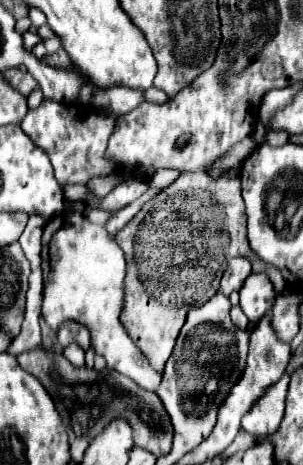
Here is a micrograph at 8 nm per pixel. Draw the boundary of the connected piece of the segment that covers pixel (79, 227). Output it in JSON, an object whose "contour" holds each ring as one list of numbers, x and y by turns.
{"contour":[[62,211,60,215,48,219,42,235,42,315,54,331,64,319,78,319,86,323,92,333,92,345,96,353,106,359,106,367,134,379,148,391,156,391,162,383,162,373,152,371,152,365,132,343,118,319,124,295,124,267,126,261,120,245,102,225,90,223,84,213]]}

